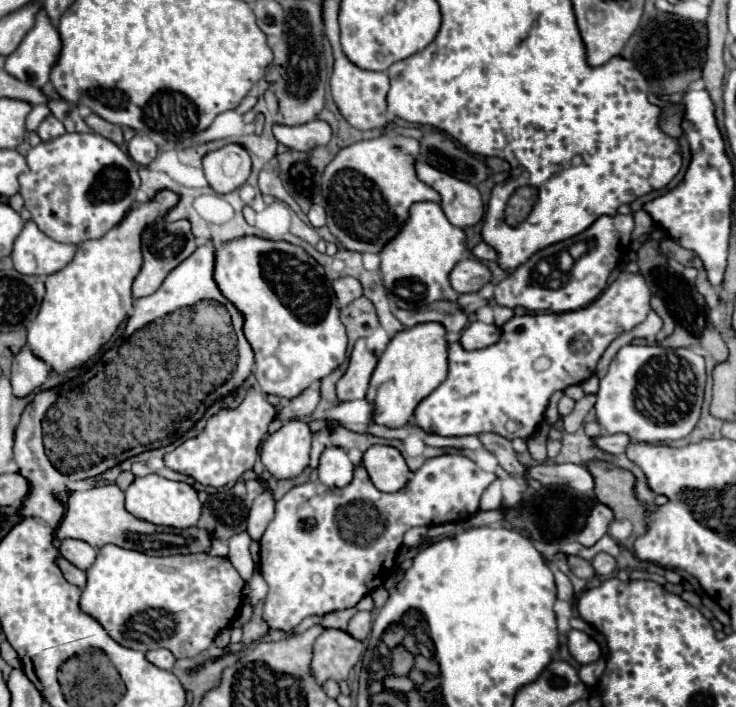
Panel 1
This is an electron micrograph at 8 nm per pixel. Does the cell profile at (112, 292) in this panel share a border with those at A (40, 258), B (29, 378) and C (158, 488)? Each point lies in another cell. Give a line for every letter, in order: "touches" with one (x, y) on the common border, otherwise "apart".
A: touches (66, 265)
B: touches (39, 358)
C: apart

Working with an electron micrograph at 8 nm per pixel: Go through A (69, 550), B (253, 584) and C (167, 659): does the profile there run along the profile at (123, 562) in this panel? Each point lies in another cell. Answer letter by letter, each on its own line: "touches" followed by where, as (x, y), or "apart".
A: touches (94, 561)
B: touches (242, 591)
C: touches (167, 649)

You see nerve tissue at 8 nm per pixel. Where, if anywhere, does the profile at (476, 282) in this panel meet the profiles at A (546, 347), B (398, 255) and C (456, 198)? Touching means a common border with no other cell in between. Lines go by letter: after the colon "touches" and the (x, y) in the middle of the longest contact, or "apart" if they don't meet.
A: apart
B: touches (450, 273)
C: apart

